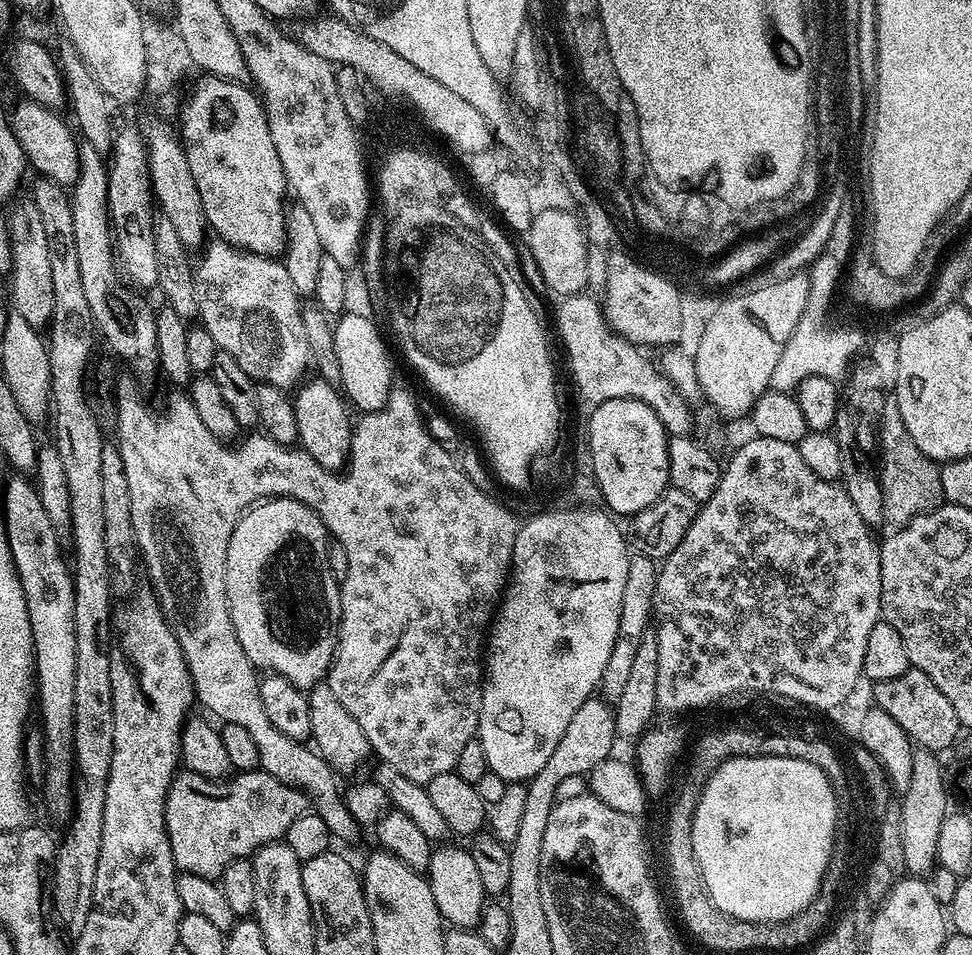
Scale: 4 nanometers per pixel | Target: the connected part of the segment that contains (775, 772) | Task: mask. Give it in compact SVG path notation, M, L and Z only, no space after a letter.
M731 756L712 769L703 781L700 798L693 814L692 841L698 853L700 878L705 882L714 906L734 919L749 920L752 923L779 924L798 915L804 908L819 897L816 891L816 880L820 880L820 868L824 868L824 860L828 860L828 836L832 836L832 792L824 771L814 762L802 762L802 758L786 758L785 756Z

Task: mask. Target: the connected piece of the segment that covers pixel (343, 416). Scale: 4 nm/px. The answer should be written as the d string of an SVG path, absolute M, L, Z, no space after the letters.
M319 378L305 379L295 389L292 405L294 418L298 420L296 439L299 447L308 452L310 458L318 462L318 466L339 473L348 463L354 424L351 419L348 421L350 408L345 397L338 391L337 385Z

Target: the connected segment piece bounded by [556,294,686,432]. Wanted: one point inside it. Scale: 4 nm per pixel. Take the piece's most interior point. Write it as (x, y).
(605, 366)

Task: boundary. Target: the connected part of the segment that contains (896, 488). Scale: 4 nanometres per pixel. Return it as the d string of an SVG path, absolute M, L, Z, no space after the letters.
M888 398L881 412L878 455L878 475L882 490L882 510L884 519L892 526L909 524L915 516L924 512L933 512L945 503L942 494L942 478L940 464L932 460L910 438L910 430L906 430L906 422L902 422L902 414L898 414L895 399Z

